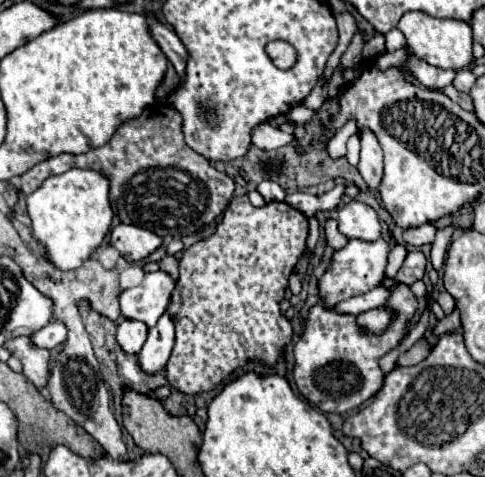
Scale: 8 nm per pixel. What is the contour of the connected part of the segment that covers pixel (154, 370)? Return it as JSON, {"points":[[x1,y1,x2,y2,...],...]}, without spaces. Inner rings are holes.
{"points":[[164,314,154,328,148,330,148,340,138,354,140,370,146,374,158,374,164,370,168,356,174,346,174,324,168,314]]}

